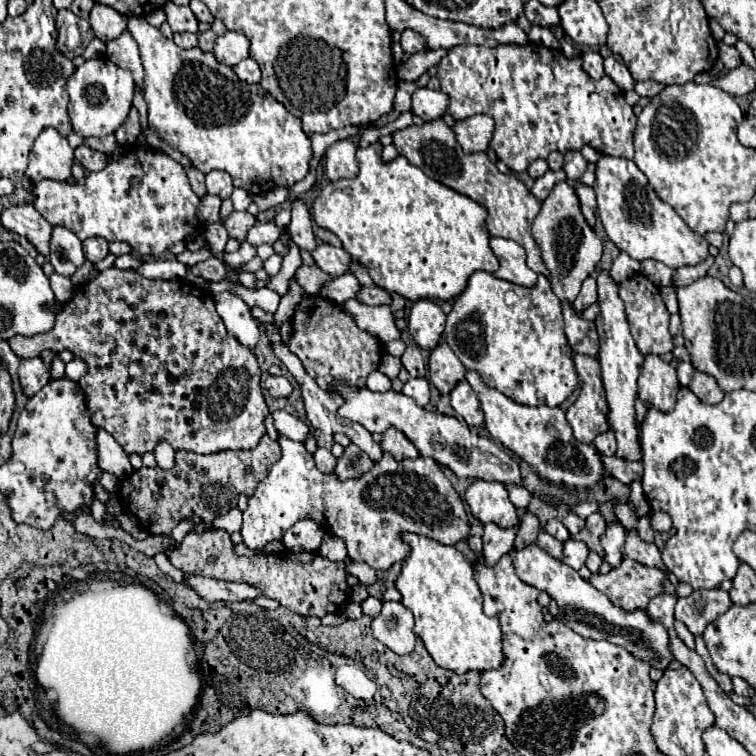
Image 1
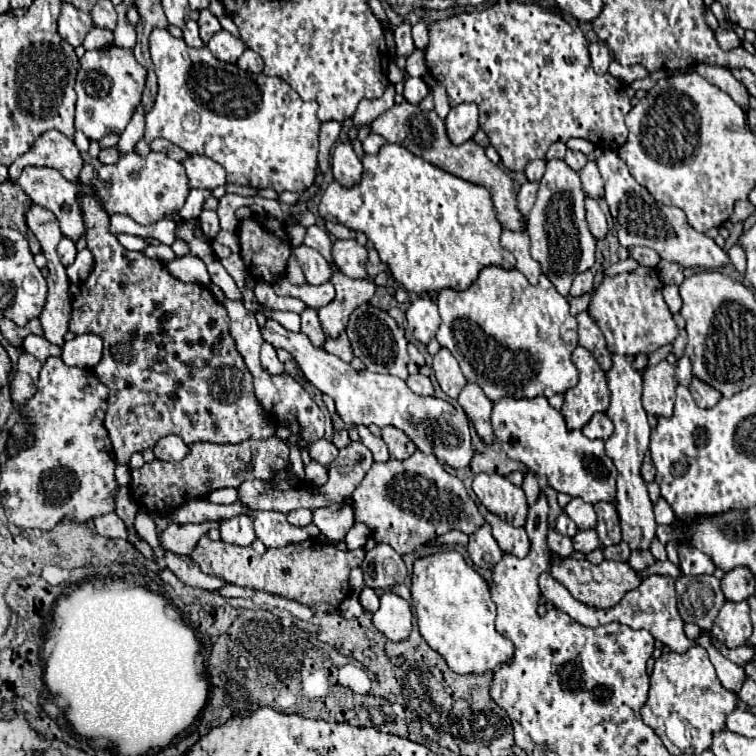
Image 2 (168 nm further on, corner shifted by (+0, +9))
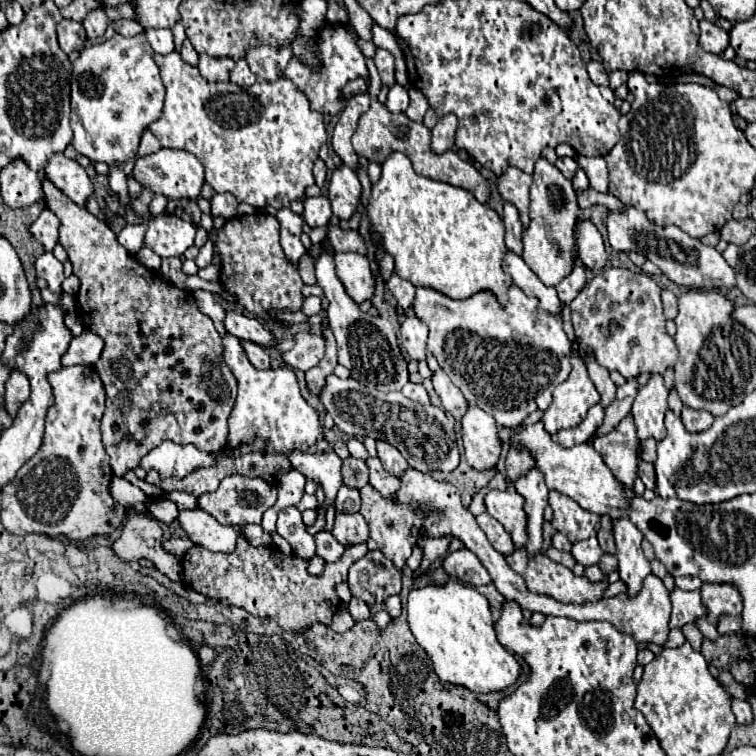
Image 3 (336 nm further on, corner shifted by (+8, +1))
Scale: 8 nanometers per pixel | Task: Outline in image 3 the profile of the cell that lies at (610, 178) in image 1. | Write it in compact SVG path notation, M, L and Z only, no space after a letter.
M627 207L623 213L609 213L609 243L615 251L637 251L653 261L673 283L687 289L733 289L735 273L715 247L703 245L675 225L659 227L651 223L643 211Z

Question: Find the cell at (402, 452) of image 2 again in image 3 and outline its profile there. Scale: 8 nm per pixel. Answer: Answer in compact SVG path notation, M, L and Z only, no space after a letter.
M377 441L377 455L383 463L383 469L395 477L403 477L403 473L407 471L407 461L405 457L387 441Z

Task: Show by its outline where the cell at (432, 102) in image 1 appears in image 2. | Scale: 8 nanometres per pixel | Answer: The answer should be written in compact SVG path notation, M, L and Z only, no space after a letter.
M413 77L405 79L405 93L403 95L409 103L419 105L429 95L429 91L431 91L431 87L423 79L413 79Z

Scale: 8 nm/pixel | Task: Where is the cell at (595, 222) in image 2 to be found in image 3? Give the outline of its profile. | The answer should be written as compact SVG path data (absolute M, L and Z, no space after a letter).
M585 219L577 227L577 259L593 271L599 271L607 265L607 253L597 227Z

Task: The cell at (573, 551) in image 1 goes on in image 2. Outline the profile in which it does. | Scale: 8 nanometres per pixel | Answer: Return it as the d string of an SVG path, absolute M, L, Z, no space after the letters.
M587 529L587 531L577 531L577 535L573 537L573 547L575 547L575 551L591 553L593 549L601 547L601 543L597 539L597 533L593 529Z

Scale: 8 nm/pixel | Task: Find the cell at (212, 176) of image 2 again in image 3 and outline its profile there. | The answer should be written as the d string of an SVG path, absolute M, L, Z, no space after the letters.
M161 147L151 155L137 157L131 177L139 181L143 187L151 187L151 191L165 195L167 199L197 199L201 193L201 185L205 183L203 165L195 155L179 149L165 149L165 147Z

